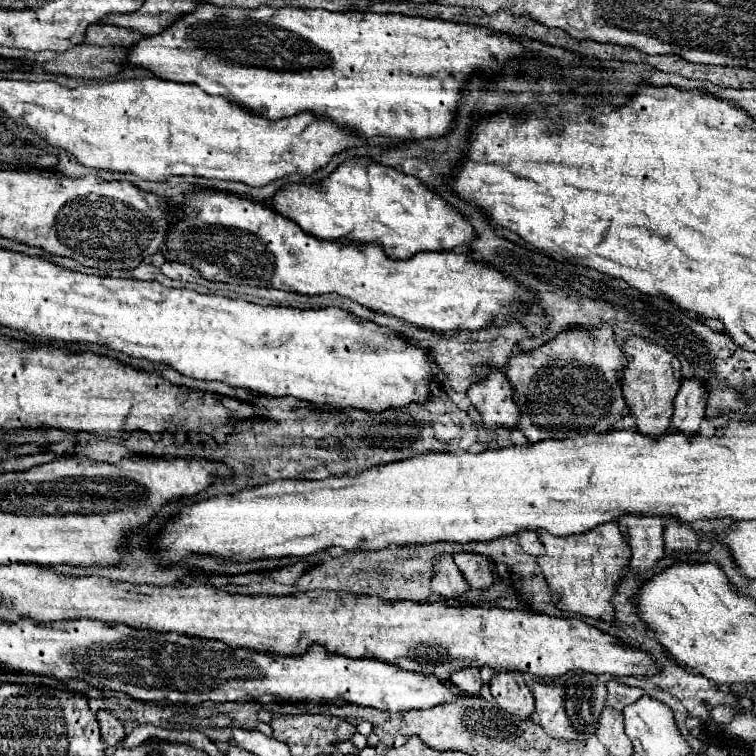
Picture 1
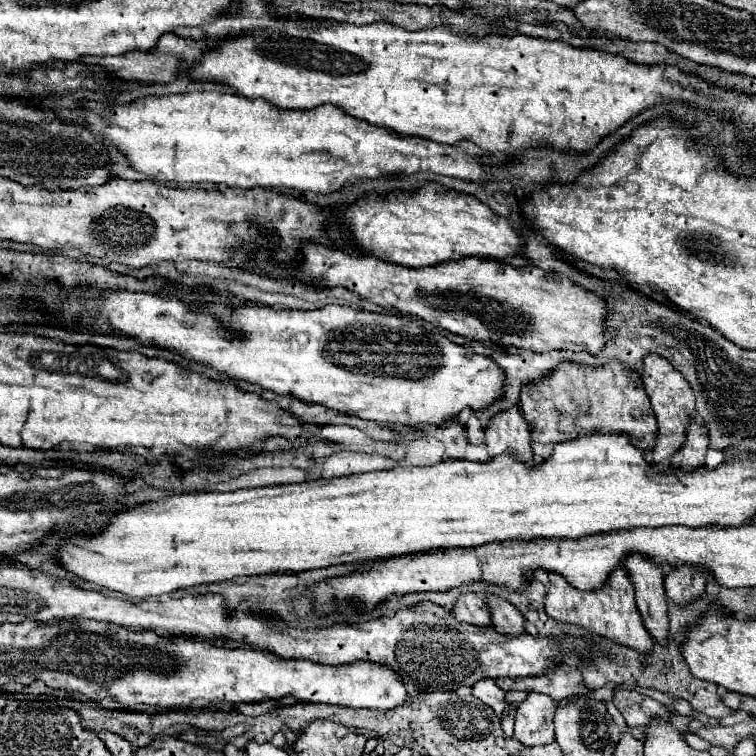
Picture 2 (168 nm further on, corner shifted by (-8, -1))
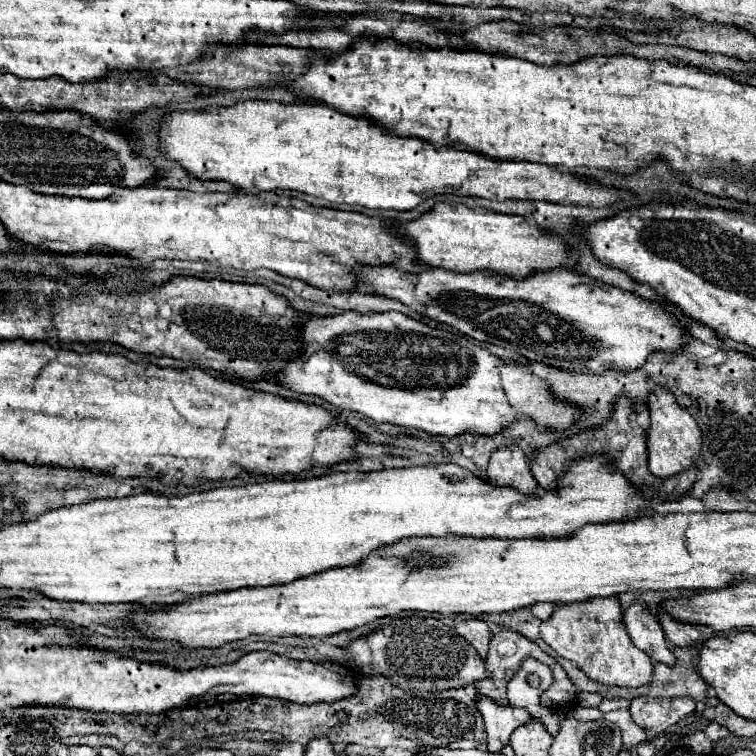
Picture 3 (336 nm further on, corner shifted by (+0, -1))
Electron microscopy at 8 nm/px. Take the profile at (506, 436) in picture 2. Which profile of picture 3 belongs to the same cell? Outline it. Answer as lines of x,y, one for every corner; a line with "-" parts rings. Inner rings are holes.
511,443
491,453
487,465
487,477
497,485
513,485
523,493
537,493
537,481
531,475
531,467
525,459
525,453

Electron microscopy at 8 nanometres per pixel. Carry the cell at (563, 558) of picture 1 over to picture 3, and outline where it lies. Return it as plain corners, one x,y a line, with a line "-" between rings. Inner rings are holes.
595,597
583,603
559,603
553,615
541,621
543,641
563,659
571,659
591,679
605,685
641,687
651,681
653,663
645,651
637,649
623,625
623,609
619,599

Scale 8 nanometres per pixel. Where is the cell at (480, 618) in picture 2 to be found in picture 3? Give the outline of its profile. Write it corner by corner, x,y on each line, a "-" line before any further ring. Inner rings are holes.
477,617
463,619
463,621
455,623
455,631
461,637
465,637
477,649
477,653
481,657
487,655
487,651
489,651
489,625
487,625
487,621
477,619

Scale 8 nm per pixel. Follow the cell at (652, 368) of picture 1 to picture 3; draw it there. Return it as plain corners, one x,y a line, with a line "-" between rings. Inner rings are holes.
655,387
647,397
647,407
651,413
651,425
647,431
649,471
657,477
677,475
697,461
701,453
701,429
697,427
697,421
689,415
689,411
677,403
667,387

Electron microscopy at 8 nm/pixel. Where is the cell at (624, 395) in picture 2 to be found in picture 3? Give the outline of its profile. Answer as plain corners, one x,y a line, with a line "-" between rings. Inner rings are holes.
619,397
617,401
615,401
615,407
613,407
613,413
611,413
611,417
603,423
603,425
599,425
599,427
591,427
591,429
587,429
587,431
583,431
583,433
577,433
577,435
571,435
571,437
565,437
563,441
555,441
555,443
551,443
551,445
547,445
547,447
541,447
541,449
535,449
529,457
533,457
531,459
531,473
533,473
533,477
535,477
535,481
541,485
541,487
545,487
545,489
549,489
549,487
555,487
555,479
559,477
559,475
563,475
563,471
565,471
565,467
567,467
567,463
571,461
571,459
577,459
577,457
583,457
583,455
587,455
587,453
611,453
613,457
615,457
615,461
617,461
617,467
625,473
625,477
633,483
633,485
643,485
643,483
649,483
655,491
659,491
659,495
663,497
663,499
679,499
681,495
685,495
689,489
691,489
691,485
695,483
695,477
687,477
687,479
683,479
683,471
681,471
681,479
671,479
671,481
667,481
667,493
661,493
663,491
663,487
665,487
665,483
655,483
655,475
653,473
649,473
649,469
647,469
647,441
645,441
645,431
643,431
643,427
639,427
639,423
637,423
637,413
635,413
635,409
633,409
633,403
625,397

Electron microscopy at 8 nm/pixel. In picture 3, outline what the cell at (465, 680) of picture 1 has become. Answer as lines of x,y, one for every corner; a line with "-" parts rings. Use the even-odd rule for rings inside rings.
479,695
475,701
479,713
485,721
487,731
487,749
497,753
505,743
509,743
509,735
513,729
517,729
521,723
527,723
531,715
525,709
513,709
509,705
499,705
491,697

